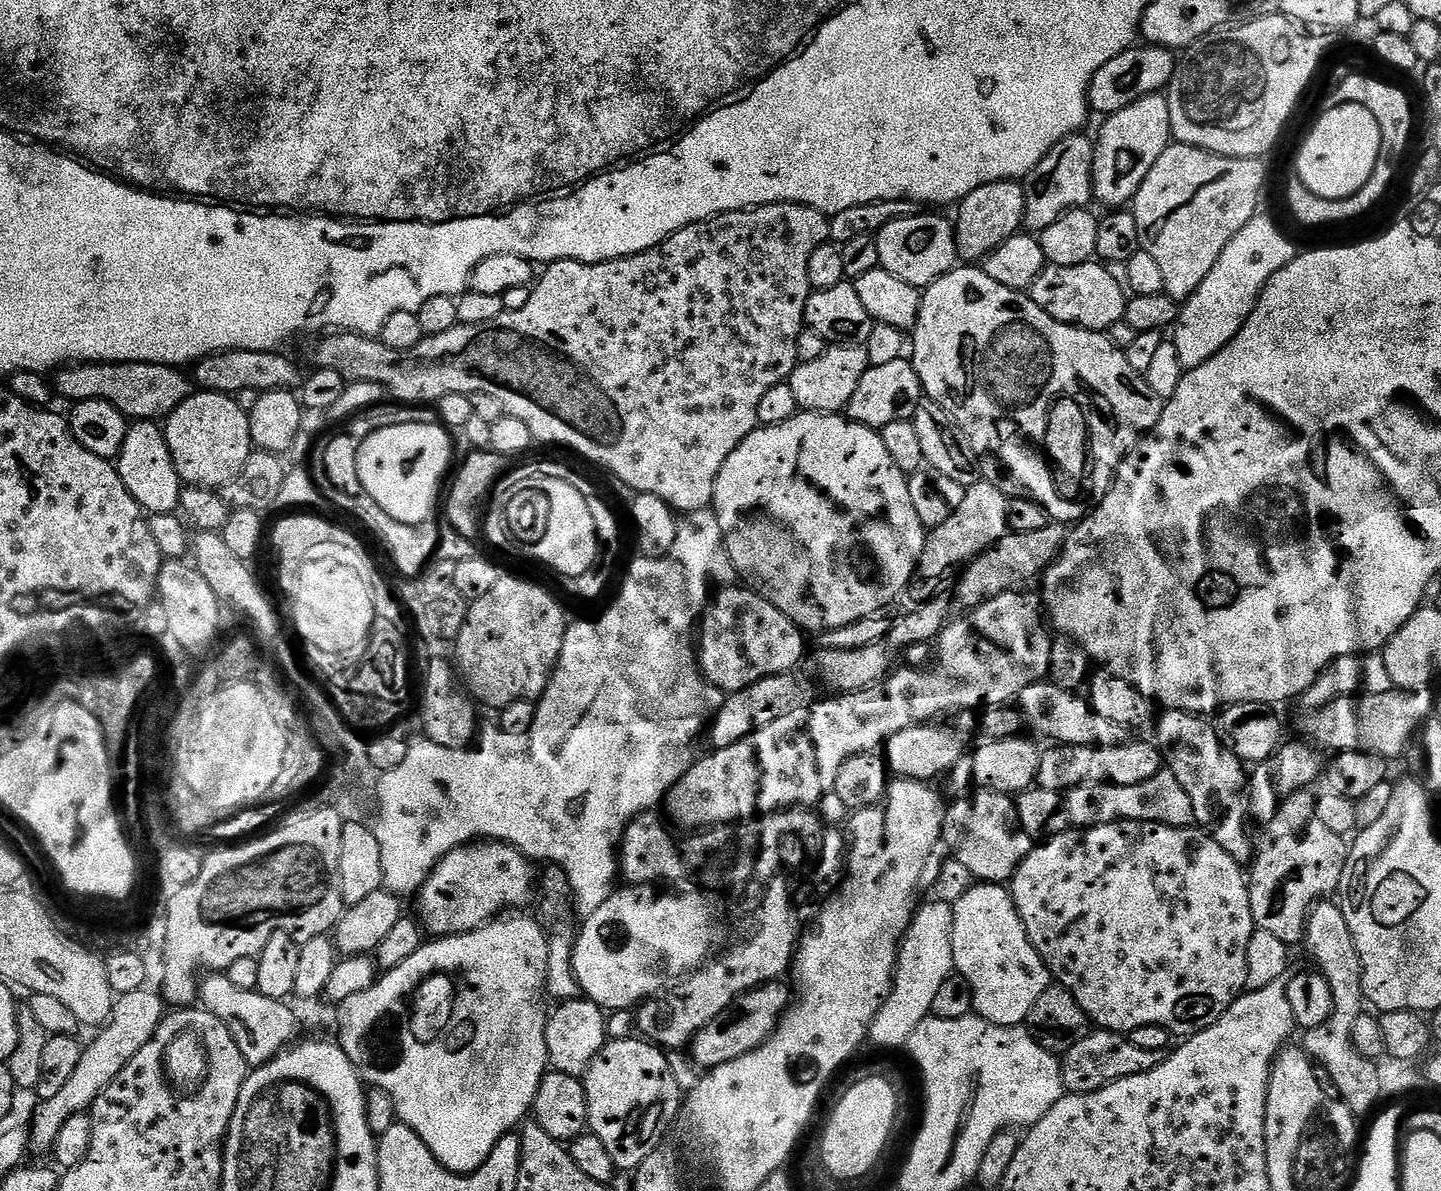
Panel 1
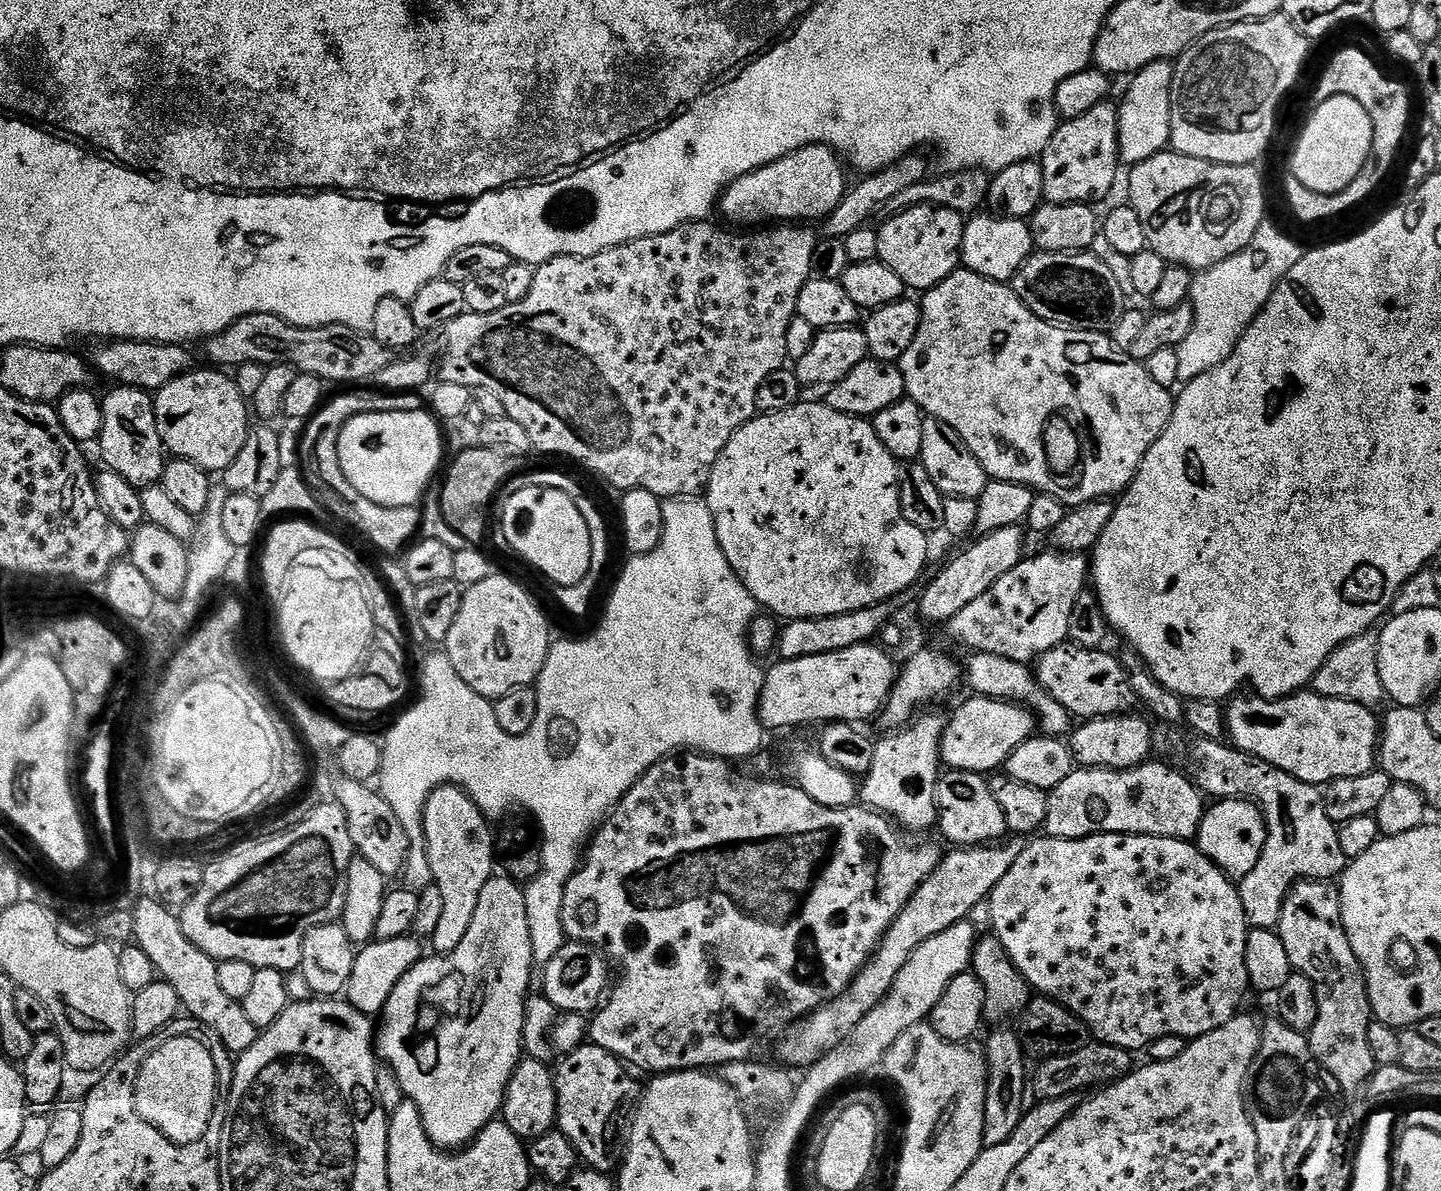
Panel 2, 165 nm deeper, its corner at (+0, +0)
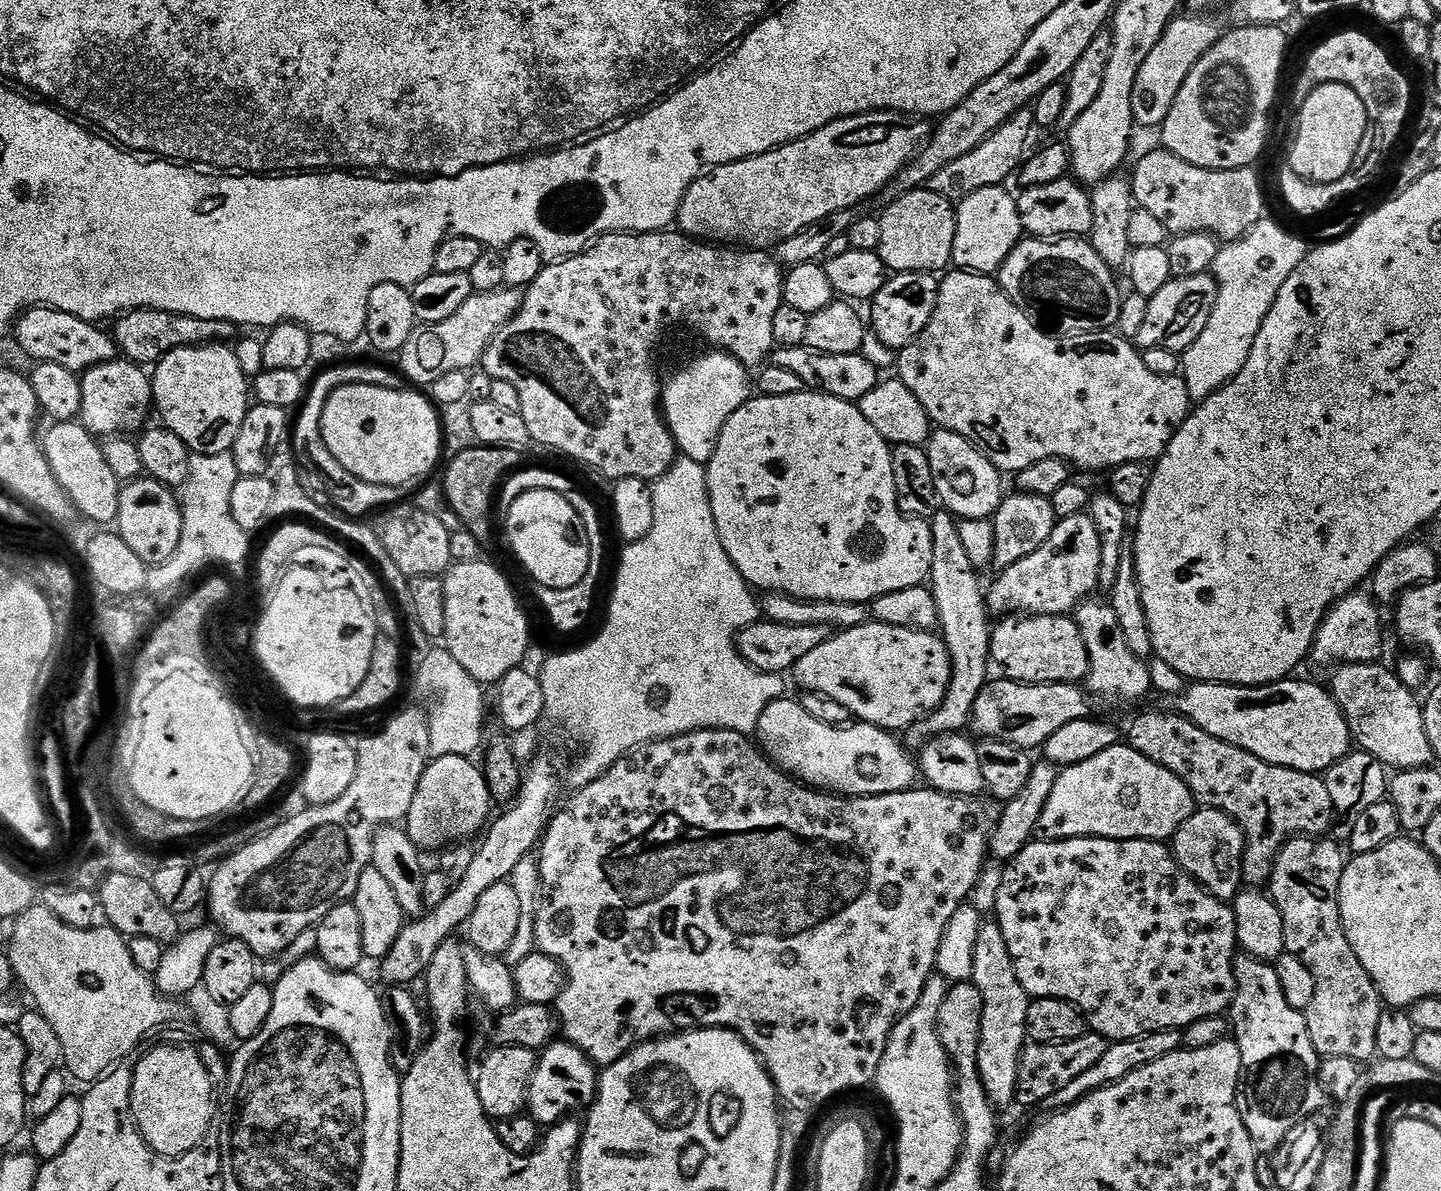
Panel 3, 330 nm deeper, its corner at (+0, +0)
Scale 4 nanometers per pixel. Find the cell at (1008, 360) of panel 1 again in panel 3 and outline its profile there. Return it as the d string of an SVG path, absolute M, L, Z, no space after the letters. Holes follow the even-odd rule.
M952 270L948 277L940 280L938 302L926 330L918 334L914 342L899 349L898 378L922 402L926 414L932 419L933 425L949 428L950 431L964 436L975 444L987 456L989 462L1004 474L1015 474L1026 470L1034 462L1042 462L1042 458L1057 456L1059 460L1088 460L1092 456L1092 439L1096 436L1096 464L1105 470L1111 470L1126 462L1155 462L1166 450L1166 446L1174 438L1174 434L1182 426L1190 411L1188 387L1183 375L1163 376L1150 370L1146 366L1143 355L1138 351L1131 339L1125 338L1112 330L1088 330L1085 336L1055 336L1052 332L1043 332L1018 305L1007 292L1003 292L999 283L991 275L978 272Z

